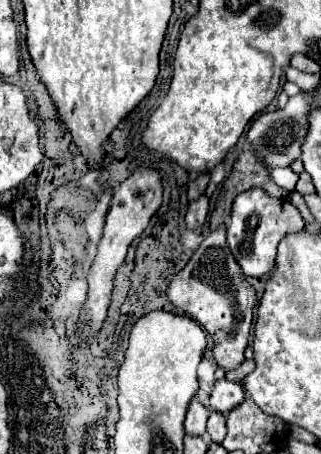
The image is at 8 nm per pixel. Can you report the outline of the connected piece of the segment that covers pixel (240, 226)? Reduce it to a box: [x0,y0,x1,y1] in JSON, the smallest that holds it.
[228,188,304,278]

